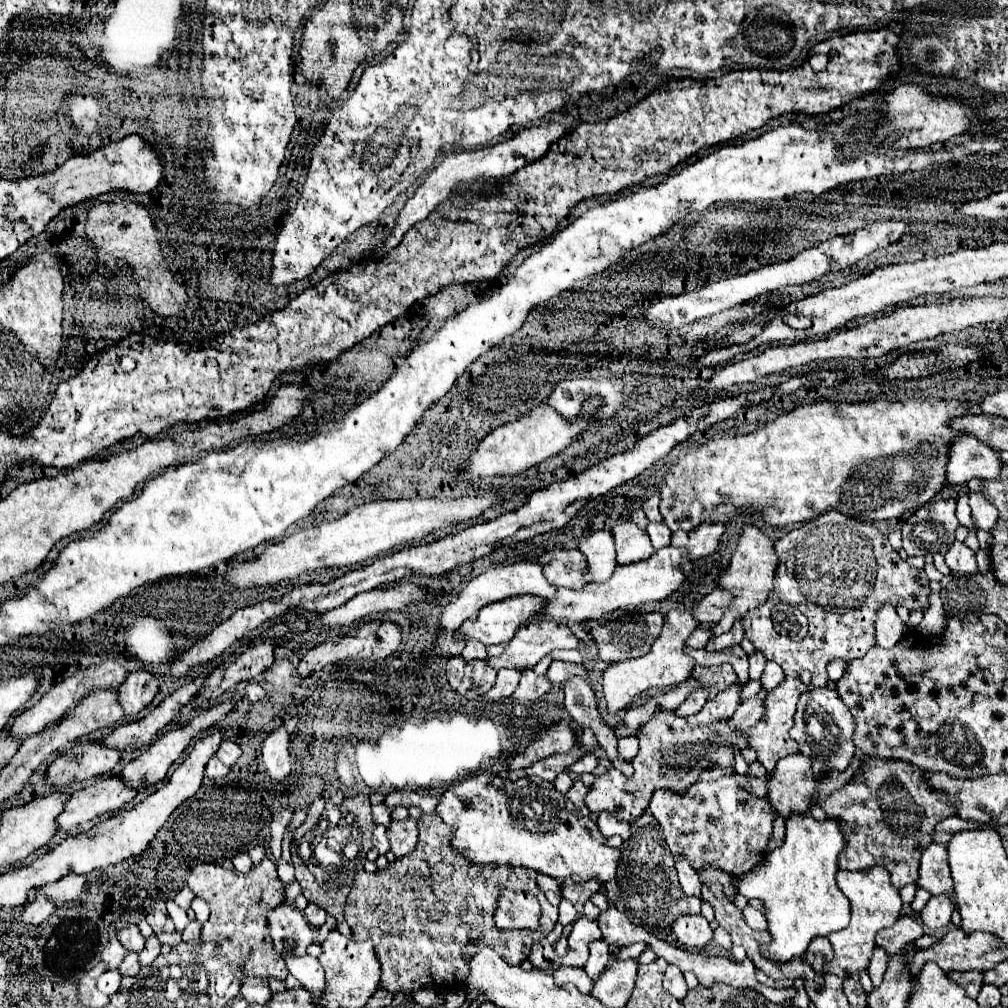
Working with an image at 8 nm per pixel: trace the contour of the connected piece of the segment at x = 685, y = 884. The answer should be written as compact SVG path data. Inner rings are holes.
M678 857L674 862L682 890L687 895L700 897L702 884L697 872L690 866L684 857Z

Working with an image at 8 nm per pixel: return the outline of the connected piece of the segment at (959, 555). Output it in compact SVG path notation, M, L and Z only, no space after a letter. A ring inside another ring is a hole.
M956 541L944 557L946 557L946 565L950 567L950 571L962 573L962 575L976 573L976 555L964 543Z

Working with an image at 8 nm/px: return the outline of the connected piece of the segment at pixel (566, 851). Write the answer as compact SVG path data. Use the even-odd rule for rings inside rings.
M484 773L452 785L442 795L436 813L454 831L452 847L472 863L524 865L558 881L596 879L606 885L616 879L620 847L606 845L606 837L590 817L576 817L562 807L564 795L552 787L534 785L528 777L510 781Z

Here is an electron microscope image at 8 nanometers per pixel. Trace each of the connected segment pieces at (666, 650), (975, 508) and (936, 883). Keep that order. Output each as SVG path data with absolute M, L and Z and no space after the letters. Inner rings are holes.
M672 610L670 613L667 613L664 627L660 631L660 635L656 637L656 641L652 643L652 651L648 651L648 655L638 657L638 659L628 659L628 661L612 663L606 669L604 679L602 679L608 711L616 713L620 709L626 709L630 705L630 701L636 695L640 695L642 691L646 691L646 689L652 689L652 687L674 687L680 681L686 681L690 677L696 661L684 653L684 647L686 647L686 639L690 637L690 633L698 625L700 623L692 615L692 611Z
M970 493L970 509L978 529L990 531L996 525L996 507L992 507L992 503L988 503L982 493Z
M932 843L924 853L920 861L920 879L918 887L930 891L932 895L948 895L954 897L952 889L952 877L948 867L948 853L944 845Z

